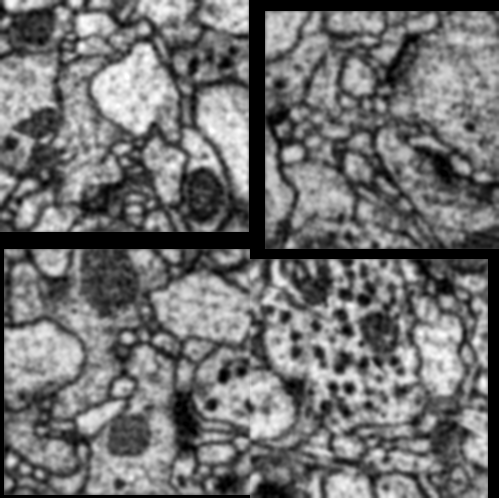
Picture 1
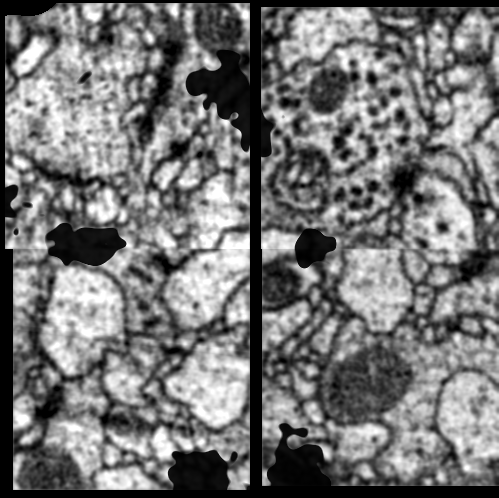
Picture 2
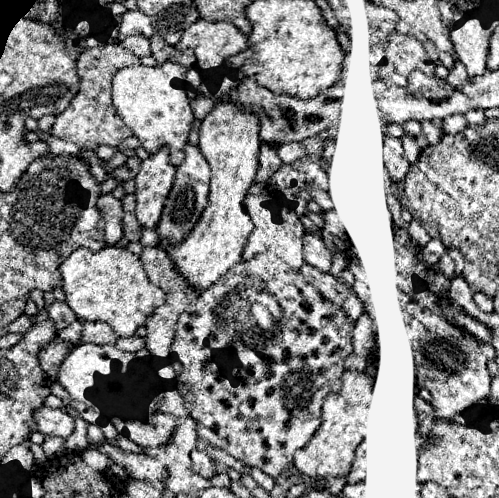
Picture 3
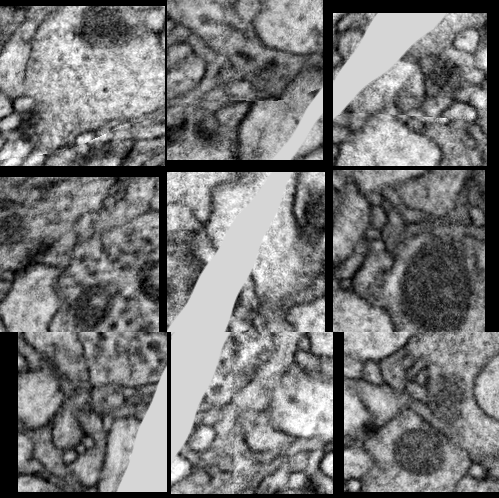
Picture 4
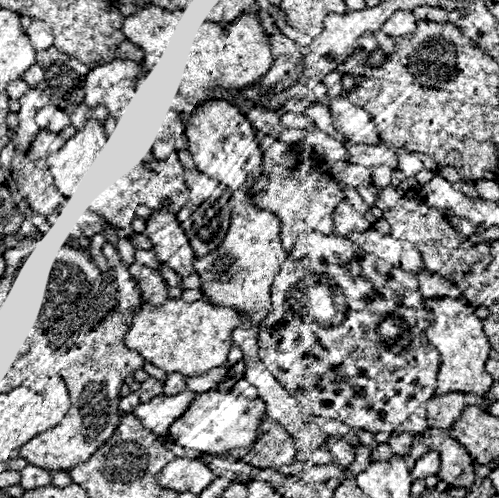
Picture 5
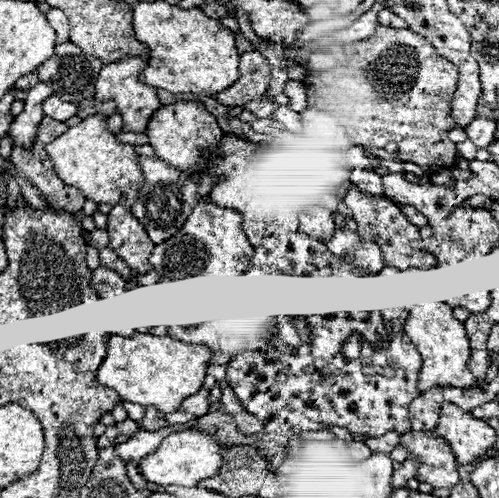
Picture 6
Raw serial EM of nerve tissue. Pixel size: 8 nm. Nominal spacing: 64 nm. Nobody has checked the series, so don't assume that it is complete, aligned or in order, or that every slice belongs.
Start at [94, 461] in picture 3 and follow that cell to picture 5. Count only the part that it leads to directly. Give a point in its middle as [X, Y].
[236, 493]

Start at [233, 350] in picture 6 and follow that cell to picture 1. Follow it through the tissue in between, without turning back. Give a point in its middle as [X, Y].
[227, 114]

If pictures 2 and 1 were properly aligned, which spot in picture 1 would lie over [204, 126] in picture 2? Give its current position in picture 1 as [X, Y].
[402, 206]

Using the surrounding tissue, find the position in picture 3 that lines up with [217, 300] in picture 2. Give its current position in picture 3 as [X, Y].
[213, 159]

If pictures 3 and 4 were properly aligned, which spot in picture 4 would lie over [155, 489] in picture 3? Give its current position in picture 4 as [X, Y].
[229, 483]

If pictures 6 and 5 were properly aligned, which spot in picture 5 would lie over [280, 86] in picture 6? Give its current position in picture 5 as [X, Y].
[313, 78]

